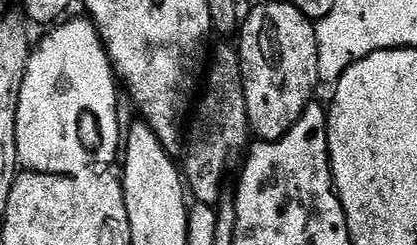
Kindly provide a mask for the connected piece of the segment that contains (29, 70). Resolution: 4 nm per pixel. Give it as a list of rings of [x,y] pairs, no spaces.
[[[68,18],[52,26],[43,40],[34,44],[25,69],[25,81],[21,85],[17,105],[17,153],[24,168],[36,171],[66,172],[78,168],[94,151],[107,155],[120,150],[119,91],[115,68],[107,56],[107,46],[99,35],[99,29],[90,18]]]

